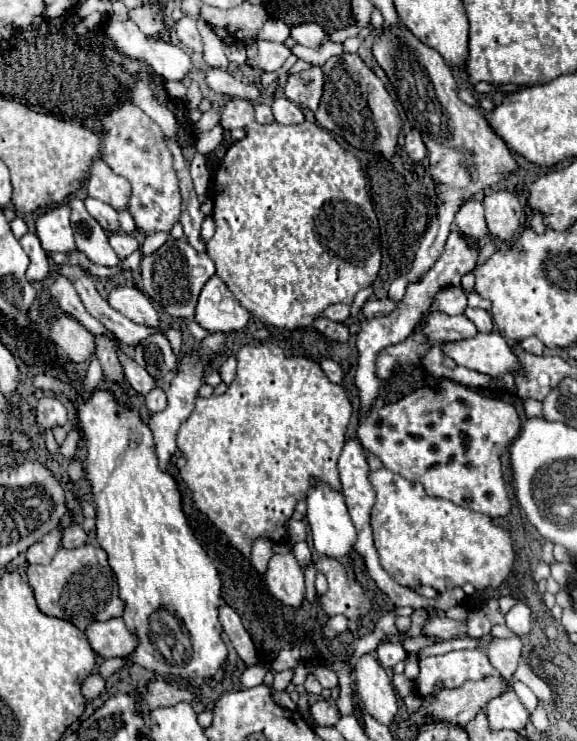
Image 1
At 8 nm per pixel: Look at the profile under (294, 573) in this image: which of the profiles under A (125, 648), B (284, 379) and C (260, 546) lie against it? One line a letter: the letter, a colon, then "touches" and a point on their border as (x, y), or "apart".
A: apart
B: touches (278, 541)
C: touches (269, 557)

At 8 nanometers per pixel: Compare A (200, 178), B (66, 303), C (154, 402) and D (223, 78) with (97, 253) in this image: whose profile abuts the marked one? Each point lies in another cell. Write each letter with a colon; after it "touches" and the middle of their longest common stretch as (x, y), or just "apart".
A: apart
B: apart
C: apart
D: apart

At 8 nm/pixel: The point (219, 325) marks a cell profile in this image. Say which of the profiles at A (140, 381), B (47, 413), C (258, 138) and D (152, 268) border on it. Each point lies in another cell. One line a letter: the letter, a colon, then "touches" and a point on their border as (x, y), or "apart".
A: apart
B: apart
C: touches (234, 294)
D: touches (199, 295)

